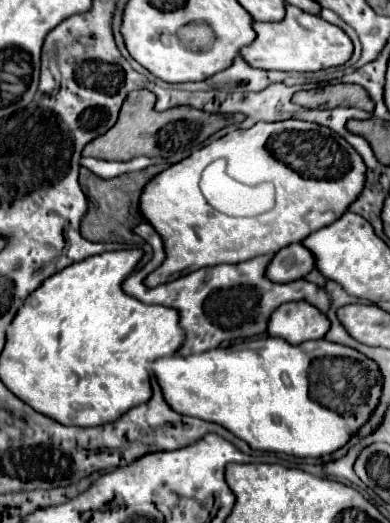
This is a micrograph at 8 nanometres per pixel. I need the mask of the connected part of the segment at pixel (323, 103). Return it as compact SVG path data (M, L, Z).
M328 85L322 91L298 91L294 95L294 103L302 107L360 107L364 111L374 111L374 103L370 95L360 85Z

